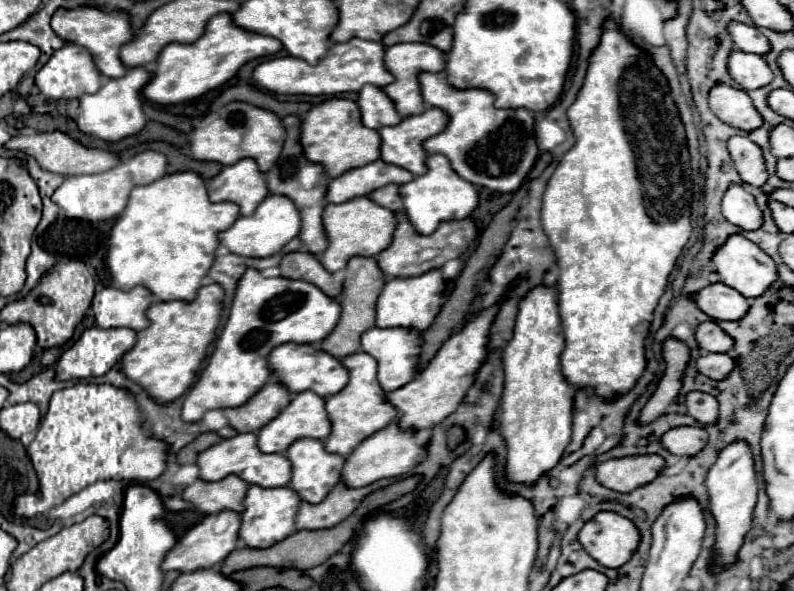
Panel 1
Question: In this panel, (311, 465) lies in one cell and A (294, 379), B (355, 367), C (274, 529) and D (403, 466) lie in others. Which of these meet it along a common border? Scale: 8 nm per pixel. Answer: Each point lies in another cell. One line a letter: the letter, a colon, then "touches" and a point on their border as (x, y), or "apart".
A: apart
B: touches (331, 452)
C: touches (296, 493)
D: touches (341, 469)

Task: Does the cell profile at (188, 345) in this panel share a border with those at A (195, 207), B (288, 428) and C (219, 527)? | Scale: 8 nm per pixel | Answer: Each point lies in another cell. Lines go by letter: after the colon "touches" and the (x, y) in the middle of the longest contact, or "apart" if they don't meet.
A: touches (182, 300)
B: apart
C: apart

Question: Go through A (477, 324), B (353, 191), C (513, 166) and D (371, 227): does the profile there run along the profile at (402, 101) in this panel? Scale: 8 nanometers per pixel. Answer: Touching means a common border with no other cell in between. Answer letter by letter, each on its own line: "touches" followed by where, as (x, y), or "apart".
A: apart
B: apart
C: touches (419, 87)
D: apart

